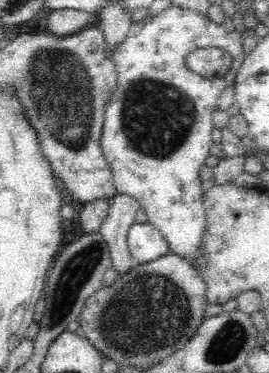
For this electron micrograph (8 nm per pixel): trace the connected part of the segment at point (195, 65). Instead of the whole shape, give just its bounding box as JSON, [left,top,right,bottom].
[185,47,232,78]

